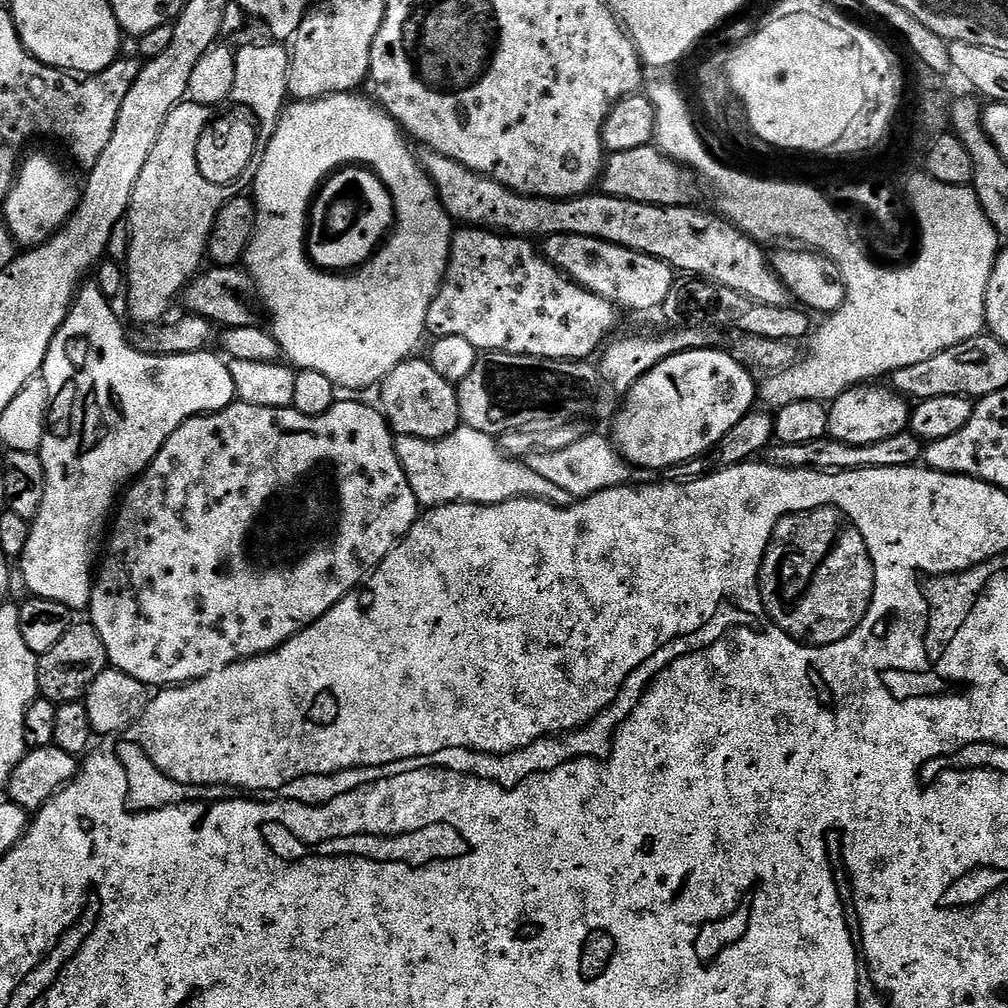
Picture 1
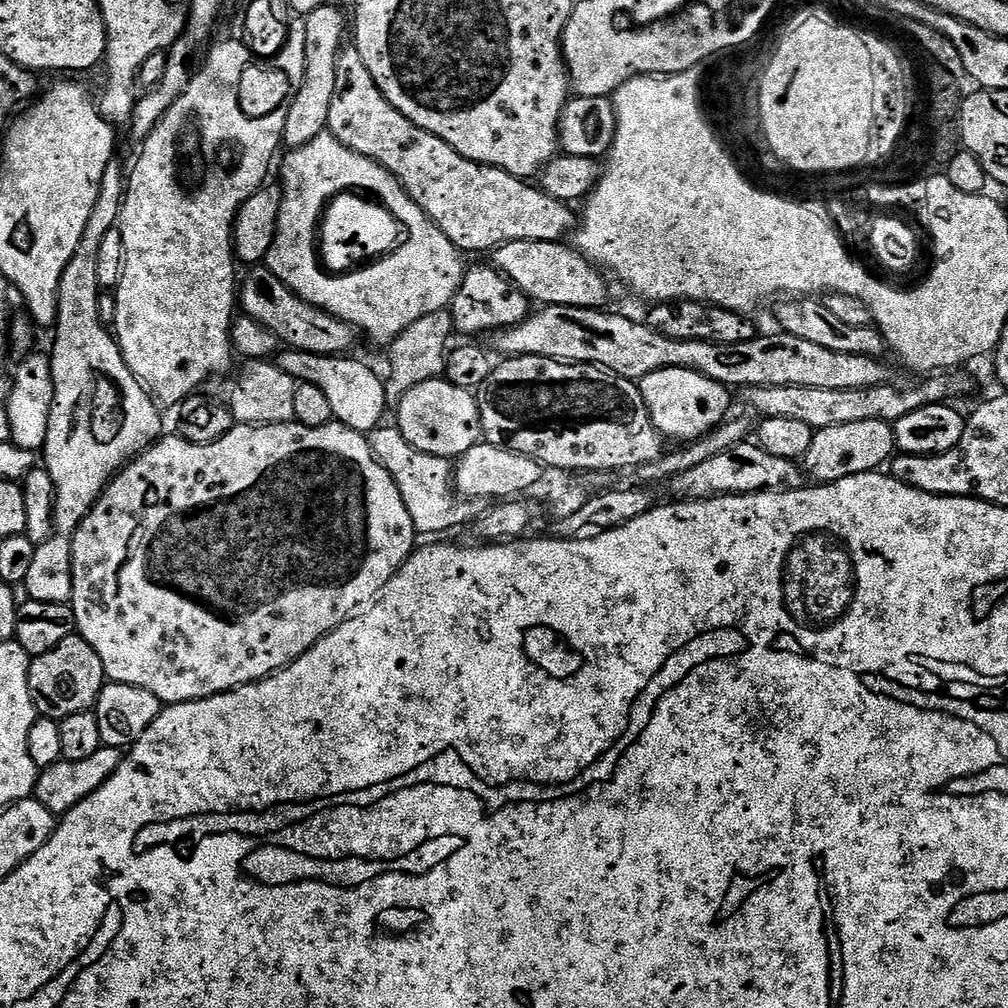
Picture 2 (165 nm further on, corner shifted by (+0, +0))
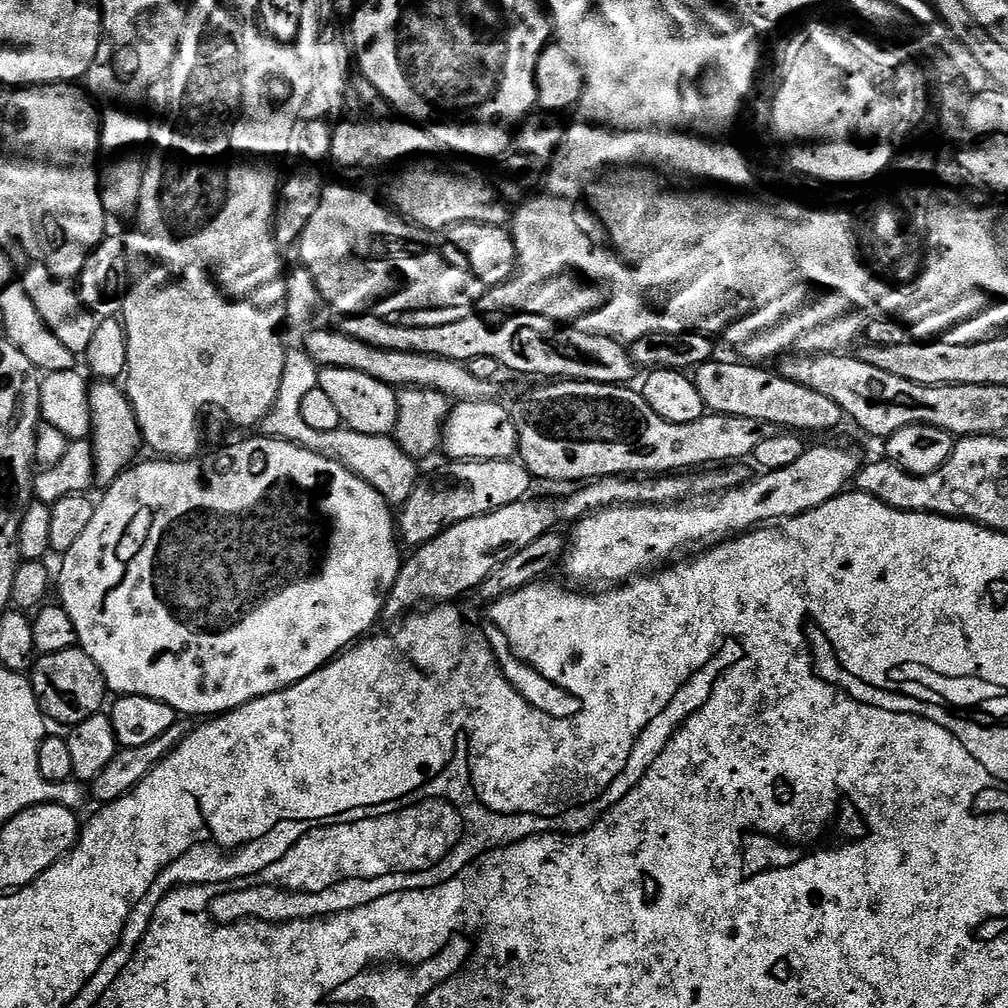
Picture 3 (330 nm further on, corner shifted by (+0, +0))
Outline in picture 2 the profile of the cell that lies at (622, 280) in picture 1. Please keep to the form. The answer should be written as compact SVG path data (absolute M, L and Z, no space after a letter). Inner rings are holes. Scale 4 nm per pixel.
M555 240L554 242L506 242L501 248L495 249L490 256L491 263L518 290L528 296L529 301L537 305L574 306L575 308L599 308L604 304L604 276L597 265L587 260L582 253L576 251L571 243Z

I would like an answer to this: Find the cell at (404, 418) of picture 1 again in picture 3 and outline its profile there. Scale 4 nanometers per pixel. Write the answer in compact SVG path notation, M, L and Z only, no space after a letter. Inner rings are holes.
M492 398L462 400L451 405L442 437L442 452L449 461L511 460L517 455L520 443L511 411L494 401Z

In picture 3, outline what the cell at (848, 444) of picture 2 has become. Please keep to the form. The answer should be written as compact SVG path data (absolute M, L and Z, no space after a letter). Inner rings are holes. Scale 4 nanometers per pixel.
M820 444L817 448L805 447L802 458L798 458L798 462L794 462L791 466L786 466L786 470L765 472L757 475L757 480L756 477L749 479L747 484L731 488L729 492L722 492L711 498L701 499L699 502L620 504L616 508L603 508L601 512L592 512L571 525L572 536L570 532L566 540L562 568L568 571L570 579L580 583L577 585L615 586L629 578L647 573L657 566L667 565L681 554L691 553L701 546L711 546L721 538L735 538L751 532L754 528L768 526L773 522L788 520L792 516L814 510L822 506L822 502L832 500L845 491L855 481L856 473L861 467L862 460L859 460L850 449L835 448L832 444Z

